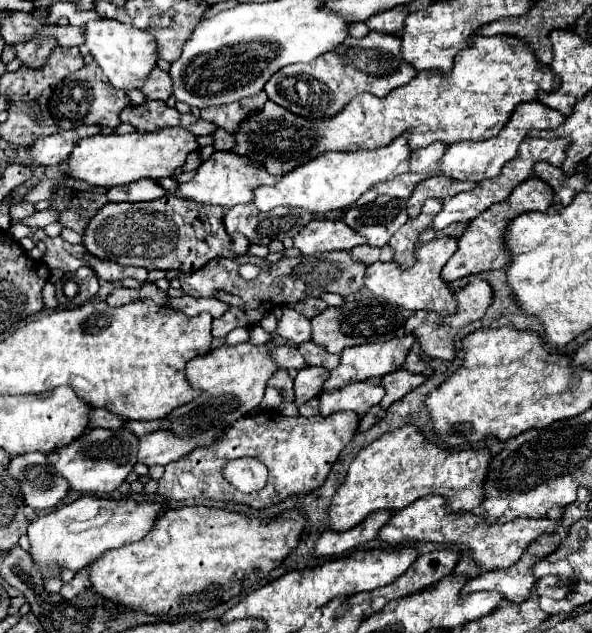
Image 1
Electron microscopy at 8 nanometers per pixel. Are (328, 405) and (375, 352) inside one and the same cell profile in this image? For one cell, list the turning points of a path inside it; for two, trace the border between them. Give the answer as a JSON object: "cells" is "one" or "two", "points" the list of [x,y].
{"cells":"two","points":[[323,392],[332,392],[344,388],[346,385],[352,383],[366,382],[371,380],[378,381]]}

